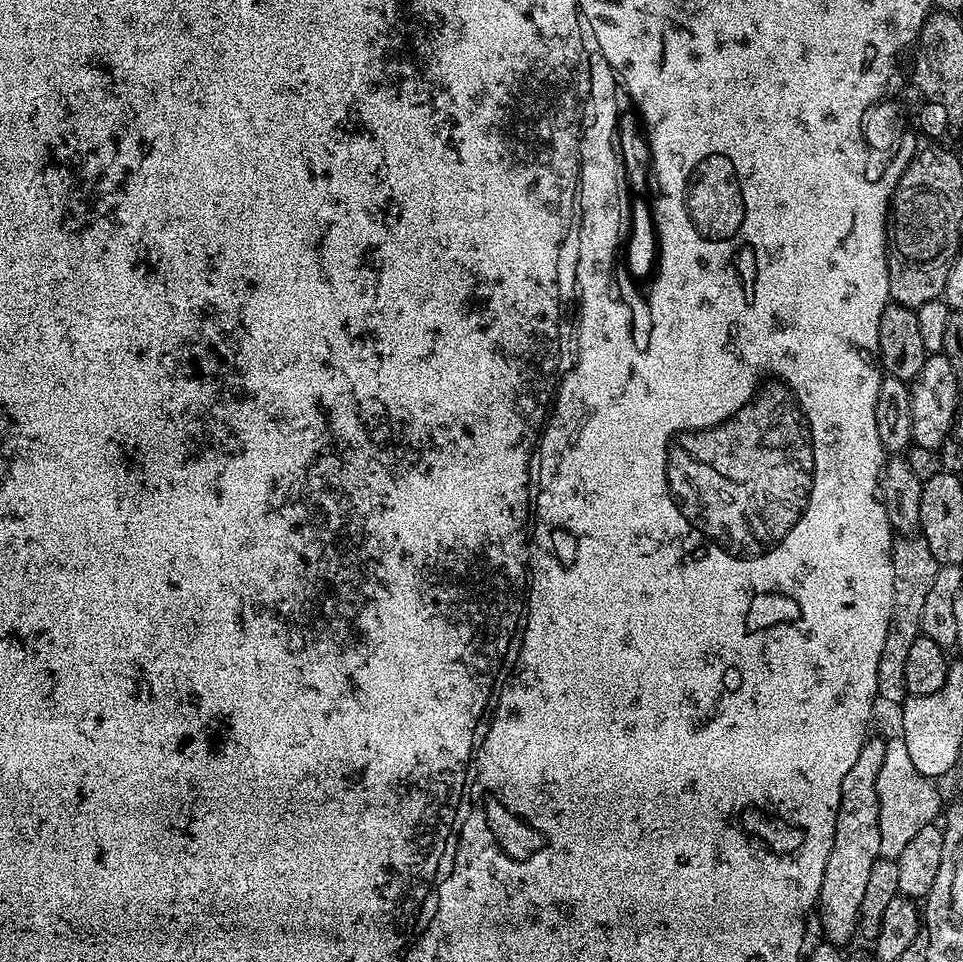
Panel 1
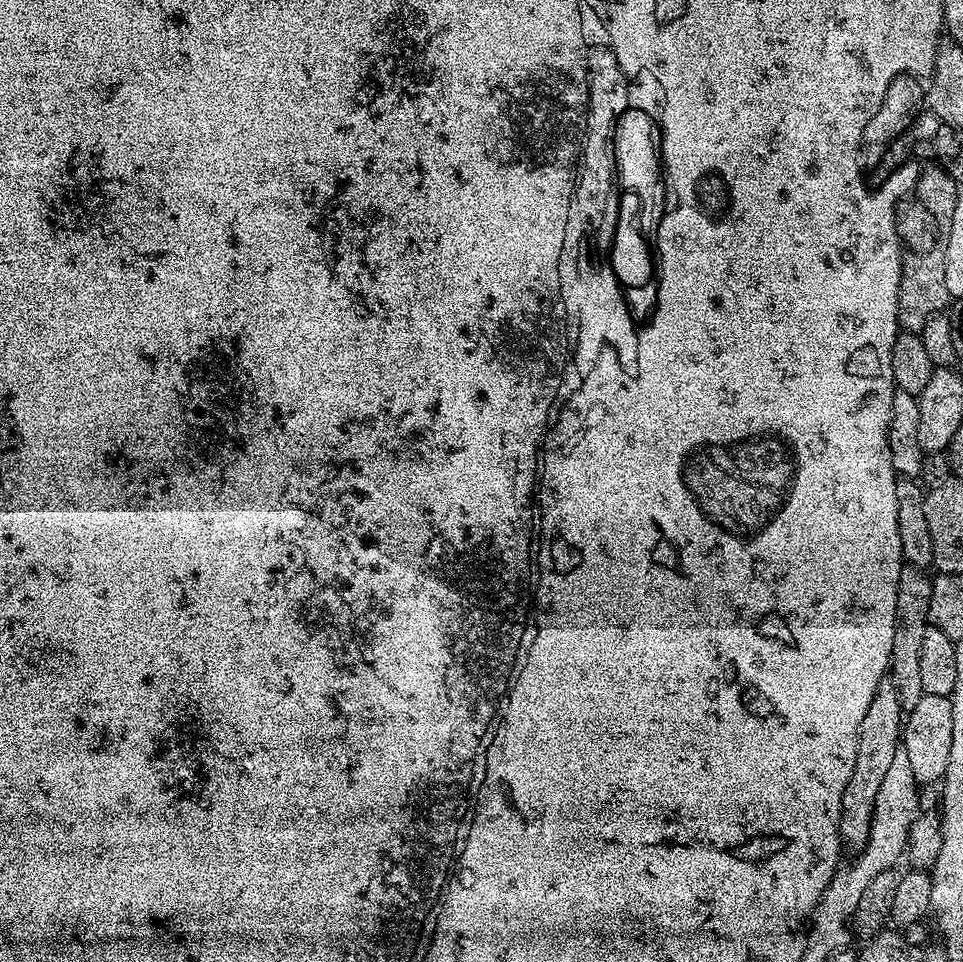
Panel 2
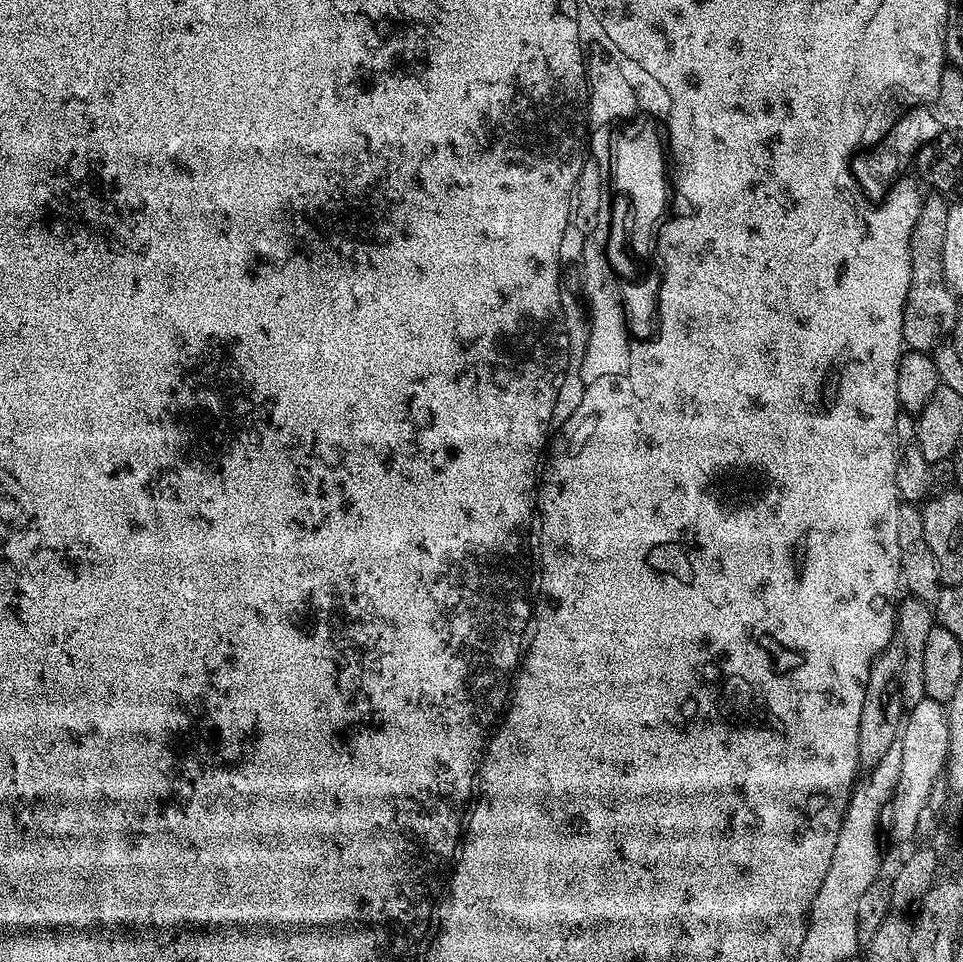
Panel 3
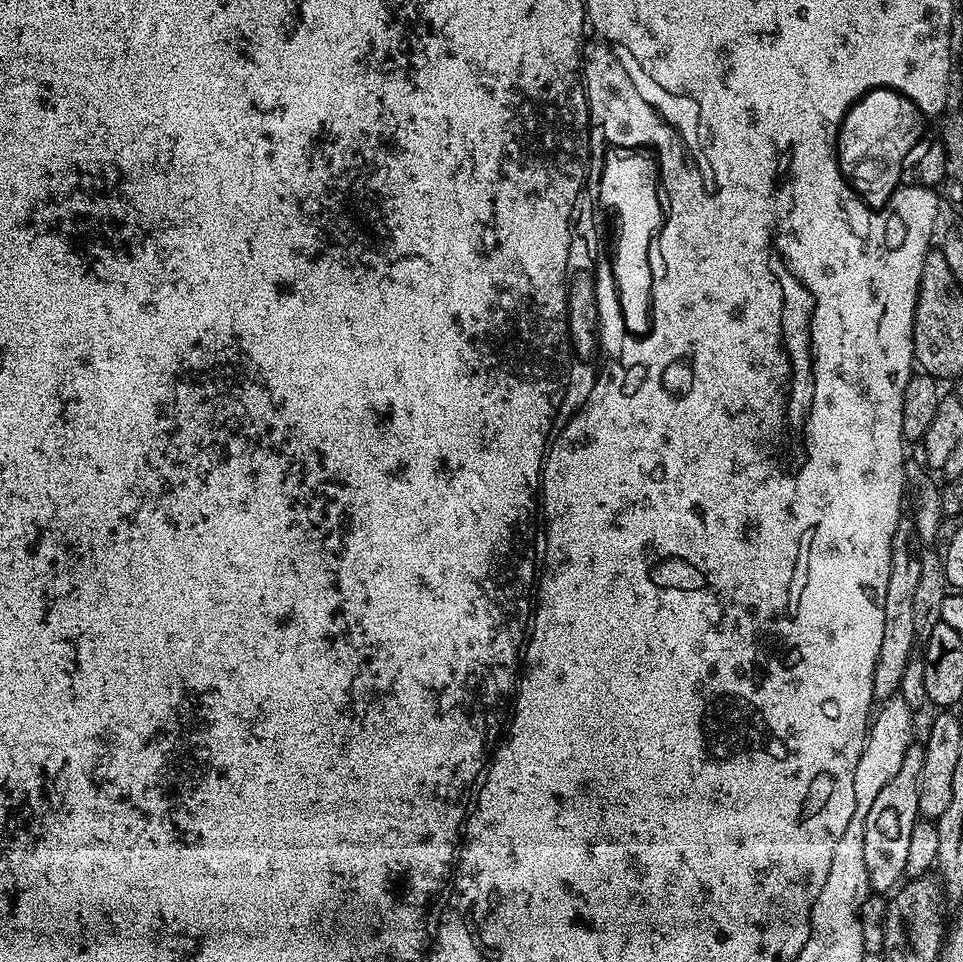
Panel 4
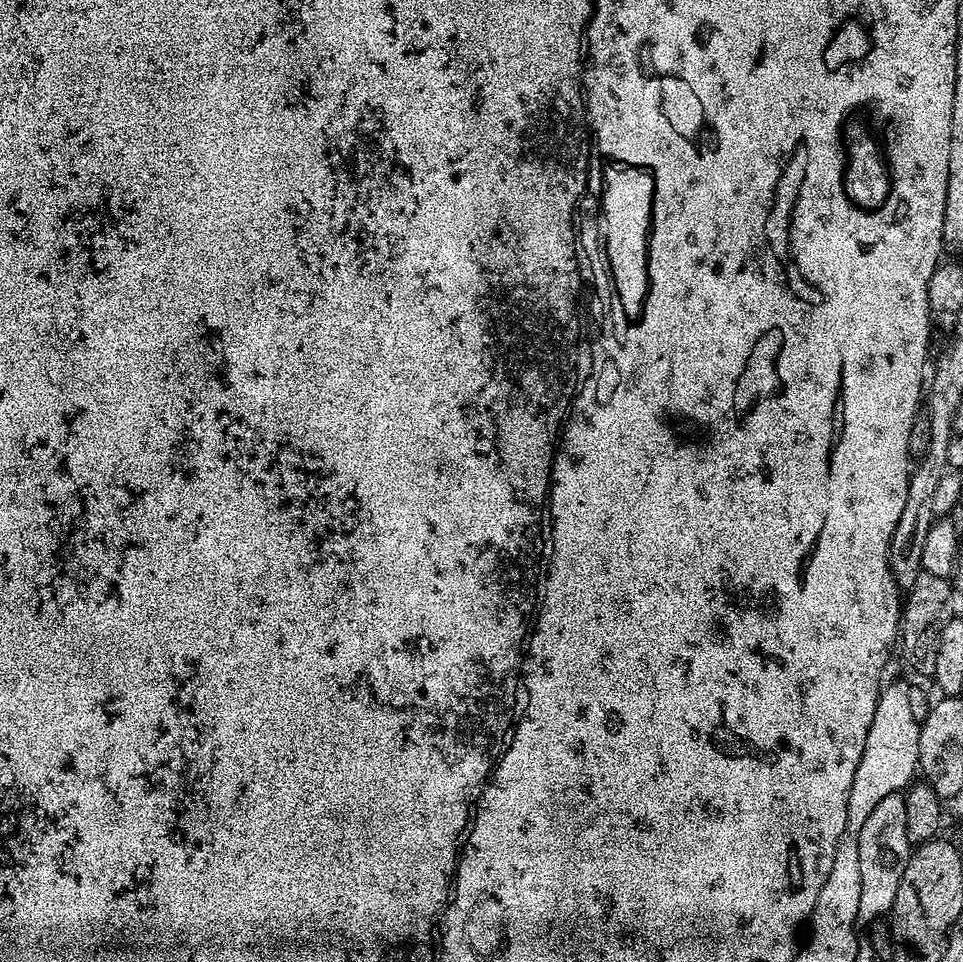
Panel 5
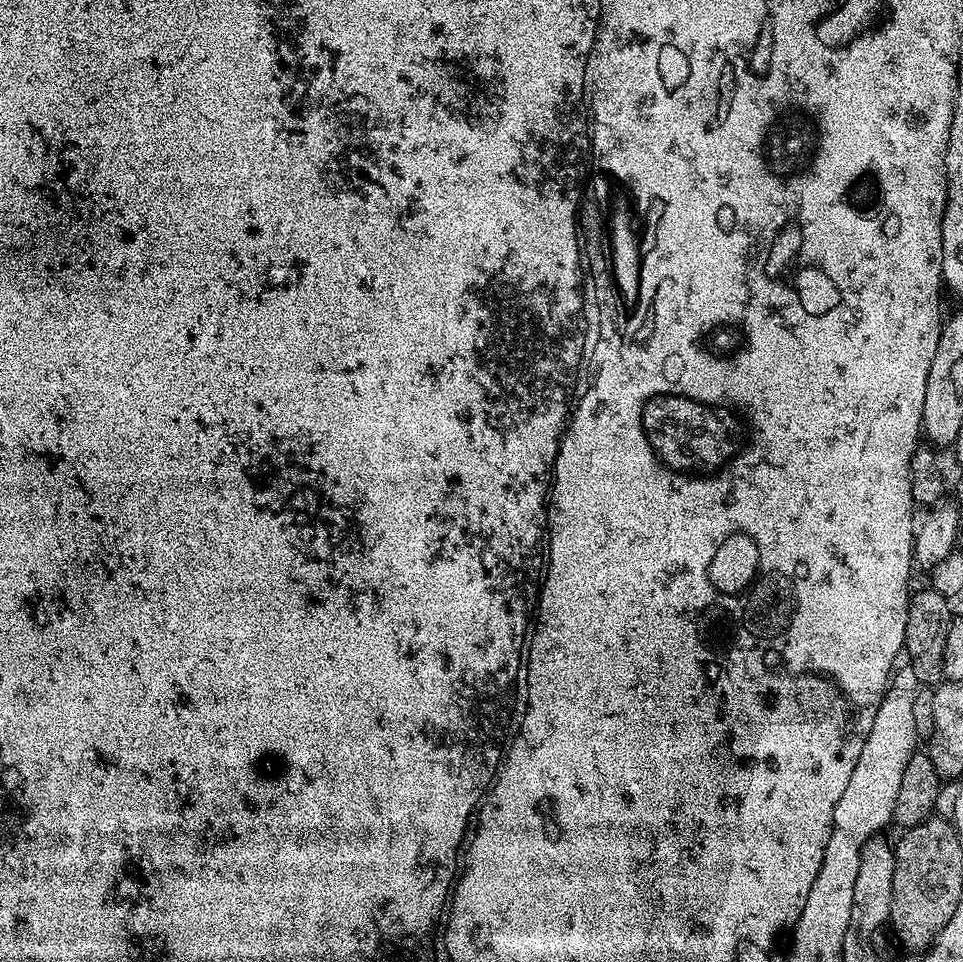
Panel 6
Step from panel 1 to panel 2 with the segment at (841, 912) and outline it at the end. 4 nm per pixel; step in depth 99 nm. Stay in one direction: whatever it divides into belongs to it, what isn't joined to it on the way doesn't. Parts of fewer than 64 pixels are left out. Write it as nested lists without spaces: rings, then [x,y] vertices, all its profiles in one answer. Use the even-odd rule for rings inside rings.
[[[891,679],[878,682],[878,690],[874,690],[874,702],[870,702],[870,710],[862,717],[862,726],[858,726],[858,754],[854,758],[854,774],[850,774],[850,782],[846,782],[846,790],[842,794],[842,810],[840,811],[840,838],[857,850],[863,849],[870,838],[874,802],[878,798],[878,790],[882,787],[882,777],[888,773],[894,754],[902,744],[902,713],[898,702],[898,690],[894,690]]]

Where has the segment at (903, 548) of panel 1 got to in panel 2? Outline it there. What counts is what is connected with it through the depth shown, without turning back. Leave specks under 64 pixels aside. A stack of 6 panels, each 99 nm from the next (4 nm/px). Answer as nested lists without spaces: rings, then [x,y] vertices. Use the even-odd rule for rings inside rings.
[[[905,567],[900,574],[898,590],[896,591],[896,633],[894,634],[894,646],[890,661],[890,679],[894,690],[898,690],[898,702],[901,713],[907,714],[918,706],[924,691],[922,690],[922,678],[919,677],[918,661],[922,650],[922,634],[930,626],[928,623],[928,611],[930,610],[931,579],[919,568]]]

